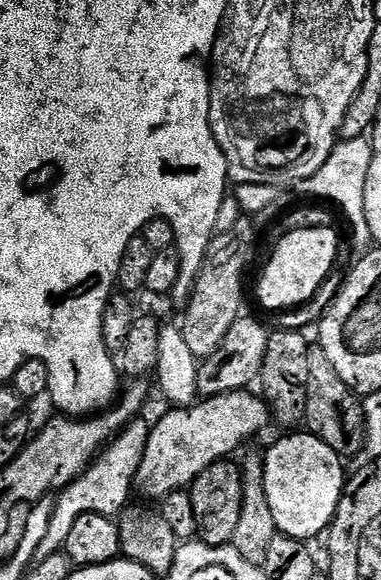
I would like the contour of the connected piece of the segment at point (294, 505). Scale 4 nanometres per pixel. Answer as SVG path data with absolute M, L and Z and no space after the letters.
M290 432L287 438L274 442L270 451L264 454L264 492L268 492L268 505L272 508L272 520L276 520L276 528L280 534L289 538L311 540L317 534L325 535L330 529L330 523L336 516L336 508L342 499L342 491L346 489L348 470L345 470L344 459L324 440L309 432Z

